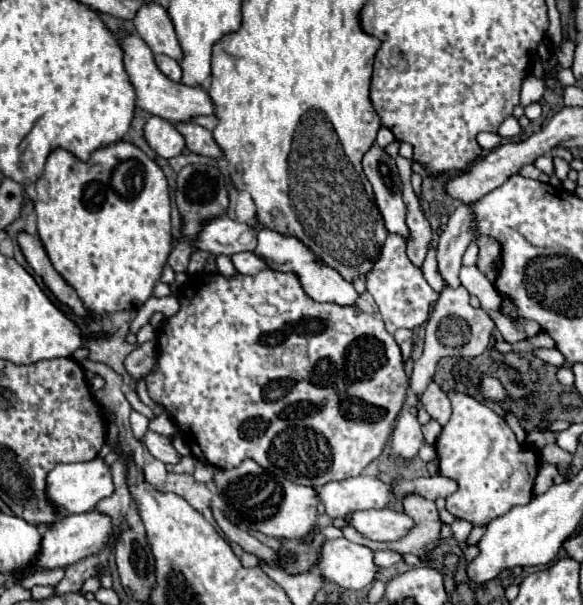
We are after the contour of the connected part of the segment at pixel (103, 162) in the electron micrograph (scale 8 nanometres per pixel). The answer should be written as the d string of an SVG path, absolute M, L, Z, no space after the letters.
M116 141L106 147L96 149L90 155L88 163L82 163L66 149L54 149L48 155L42 177L36 181L36 193L38 195L34 201L34 211L38 215L38 235L44 243L44 249L54 265L54 269L76 289L76 293L82 299L82 303L86 305L86 309L90 309L94 315L104 315L104 313L114 313L120 309L138 309L140 305L144 305L144 301L152 295L154 285L162 275L162 267L166 265L166 259L172 251L172 231L170 231L170 209L172 207L170 207L170 195L168 195L168 181L166 181L162 169L158 167L158 163L154 159L150 159L140 147L136 147L130 141Z

